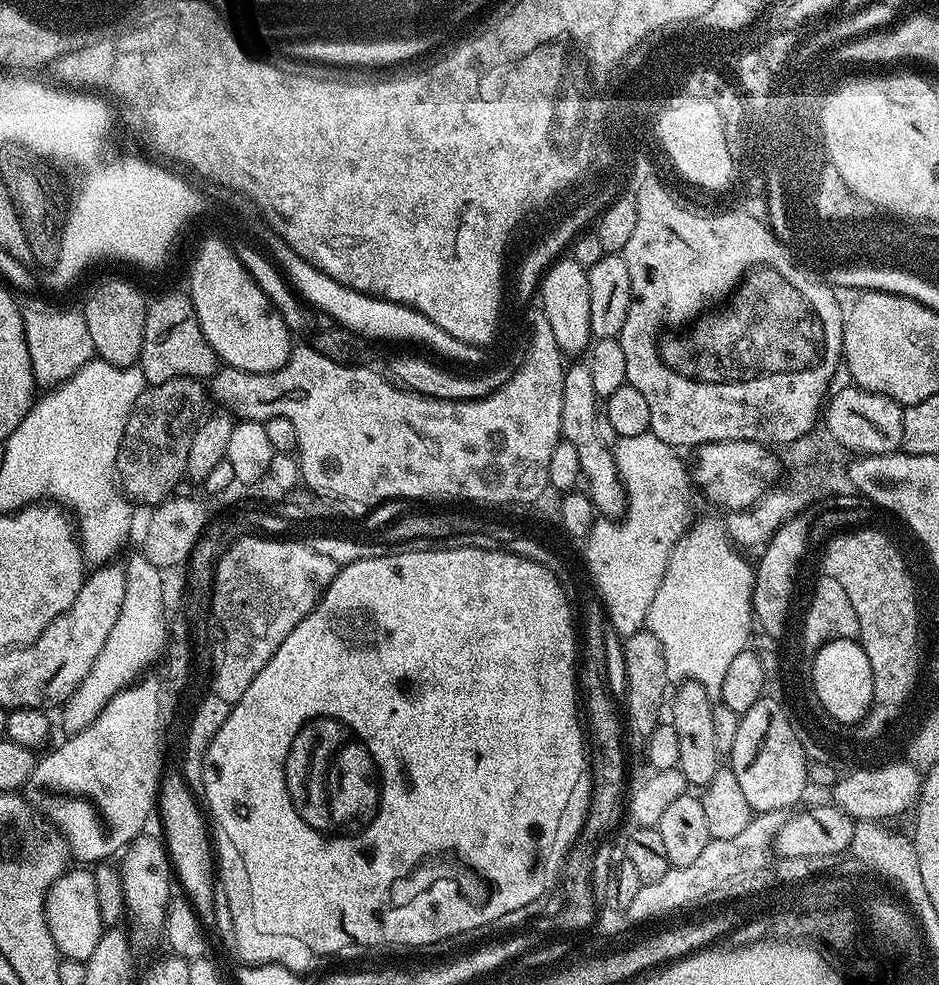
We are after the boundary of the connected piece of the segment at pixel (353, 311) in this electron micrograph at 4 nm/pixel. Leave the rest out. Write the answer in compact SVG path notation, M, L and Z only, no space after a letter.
M273 235L269 242L267 251L271 259L282 269L287 281L298 293L305 304L311 304L320 312L330 314L343 328L348 328L351 332L357 332L359 336L367 338L369 341L376 340L413 340L416 344L425 344L428 348L433 348L440 356L445 356L448 360L461 360L464 364L476 364L480 360L481 349L474 344L467 344L442 330L442 326L434 326L430 318L423 316L418 310L407 308L404 304L395 304L389 300L380 300L377 296L367 296L353 288L342 286L334 282L322 270L318 270L310 262L306 262L280 236Z

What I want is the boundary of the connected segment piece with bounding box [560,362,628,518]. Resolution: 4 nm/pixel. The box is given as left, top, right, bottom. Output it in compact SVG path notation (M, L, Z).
M569 363L564 369L562 382L562 422L560 435L578 450L578 462L583 487L586 489L597 513L604 518L620 518L628 510L628 495L622 478L618 474L612 448L598 435L598 414L602 411L601 401L594 390L587 363Z

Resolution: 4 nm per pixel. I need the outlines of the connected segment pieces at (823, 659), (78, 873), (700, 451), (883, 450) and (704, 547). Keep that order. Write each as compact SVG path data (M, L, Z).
M835 640L822 646L813 660L812 686L831 718L858 722L857 716L865 716L872 709L874 694L874 678L866 650L856 640Z
M76 866L73 872L57 875L48 899L44 902L44 917L48 919L48 929L54 938L56 948L65 960L86 961L93 954L94 948L106 929L98 914L98 898L94 894L94 878L84 866Z
M731 440L701 444L695 449L696 461L691 461L690 475L693 485L704 491L708 500L721 504L725 510L751 508L768 492L765 484L776 474L776 466L768 453L760 451L760 444L753 440Z
M849 386L832 392L822 412L822 424L844 448L860 456L886 456L901 451L902 414L904 408L882 394Z
M720 520L693 523L670 554L662 586L658 586L654 602L650 602L646 625L647 631L652 632L654 638L658 638L658 642L662 642L662 654L666 654L669 677L680 676L679 678L687 680L697 680L706 690L706 694L713 698L719 697L722 678L726 678L730 662L734 662L734 658L738 658L738 654L749 647L748 635L754 631L752 610L754 568L732 548L736 549Z

